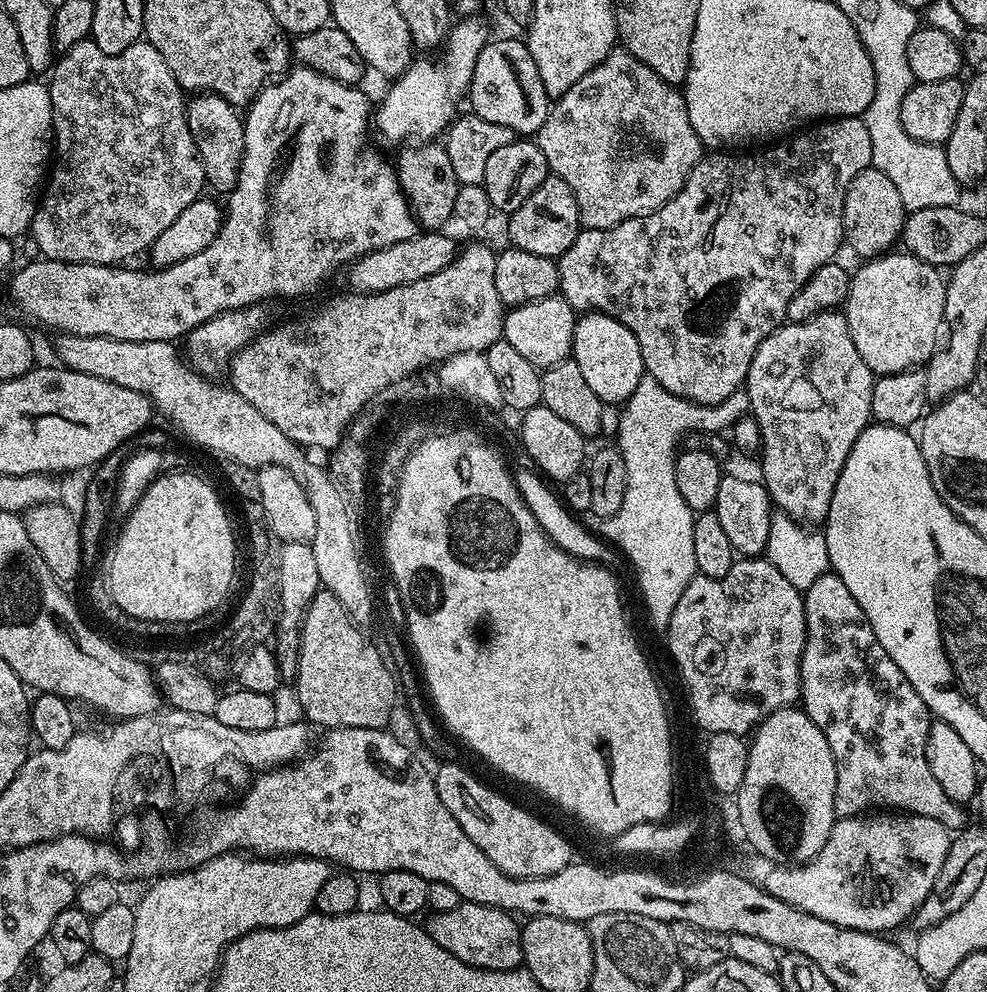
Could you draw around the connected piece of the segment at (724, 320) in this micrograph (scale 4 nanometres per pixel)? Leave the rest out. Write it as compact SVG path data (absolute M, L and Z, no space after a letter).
M837 116L835 118L825 119L823 122L817 123L815 126L809 128L812 128L809 132L804 132L805 130L797 131L791 138L765 147L768 148L765 152L752 152L749 156L736 157L731 156L731 151L720 150L715 154L705 155L694 165L694 167L692 167L692 173L686 178L682 190L678 190L678 194L674 194L674 198L670 198L670 202L666 202L658 211L651 212L649 216L635 216L613 228L584 228L578 234L574 246L570 246L570 250L566 250L558 257L560 266L559 295L563 296L566 302L570 302L570 306L576 309L577 313L587 314L590 312L601 312L610 318L614 318L618 322L622 322L622 326L626 326L630 330L630 334L634 334L634 338L638 338L638 346L642 350L642 362L644 363L645 373L649 376L653 376L663 388L670 390L670 394L678 394L678 398L686 398L695 404L717 404L718 402L726 402L726 398L730 398L730 394L739 392L745 387L748 379L748 371L750 370L750 362L754 358L756 347L758 347L775 328L778 328L781 324L785 323L788 315L788 307L790 306L790 298L794 298L794 294L798 294L798 290L802 290L802 286L812 277L814 270L818 270L823 264L831 264L837 259L836 251L839 250L840 244L842 248L842 241L846 236L846 213L844 210L846 190L850 186L850 182L854 182L856 175L862 170L866 170L872 162L870 130L866 130L866 126L861 117Z

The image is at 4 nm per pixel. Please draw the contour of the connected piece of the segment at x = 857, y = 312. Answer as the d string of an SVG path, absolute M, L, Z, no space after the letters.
M896 251L869 259L861 263L864 265L857 272L851 273L852 285L842 308L850 326L850 338L854 338L854 346L858 346L858 354L862 354L862 362L866 362L876 376L911 372L927 365L941 343L942 329L945 327L946 280L941 269L903 251Z

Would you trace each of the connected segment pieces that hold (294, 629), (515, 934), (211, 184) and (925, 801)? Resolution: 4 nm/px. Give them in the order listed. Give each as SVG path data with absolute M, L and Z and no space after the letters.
M290 542L279 545L280 563L278 565L277 594L279 612L274 633L274 651L281 681L292 682L298 670L298 650L300 649L300 627L312 599L322 590L318 578L318 565L314 550L308 542Z
M461 902L454 906L454 910L432 912L429 917L426 931L430 938L434 938L434 942L438 942L442 950L454 954L454 958L470 966L505 972L511 968L520 968L524 963L520 941L521 925L511 912L503 912L494 906Z
M196 94L187 101L188 129L194 138L194 146L198 146L198 154L202 158L202 170L209 189L227 194L234 190L238 170L244 153L244 121L241 113L230 102L221 96Z
M829 570L816 579L814 586L803 589L802 595L806 614L806 642L800 659L800 700L805 714L812 719L814 726L818 726L818 730L822 730L822 734L826 734L826 742L830 742L830 750L836 759L834 810L837 817L858 816L869 810L899 810L904 814L934 818L934 822L942 822L942 826L946 826L949 830L963 829L966 824L965 809L961 805L955 804L950 798L946 798L946 790L942 790L942 786L938 786L938 781L934 778L934 774L930 774L930 766L924 757L930 723L930 713L926 702L922 702L918 690L914 690L914 686L910 686L906 674L902 674L902 670L898 666L894 666L890 654L886 654L886 650L882 650L862 606L858 606L854 594L850 594L850 590L846 590L846 582L842 582L842 578L838 578L835 572Z

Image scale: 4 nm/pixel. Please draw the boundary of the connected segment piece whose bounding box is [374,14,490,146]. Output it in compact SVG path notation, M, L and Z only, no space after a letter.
M468 14L457 19L436 61L413 59L412 65L391 81L392 89L385 94L380 109L374 112L374 132L386 143L400 146L405 142L432 142L452 123L460 99L463 101L467 97L474 62L478 62L478 54L482 54L490 39L488 28L480 18Z

